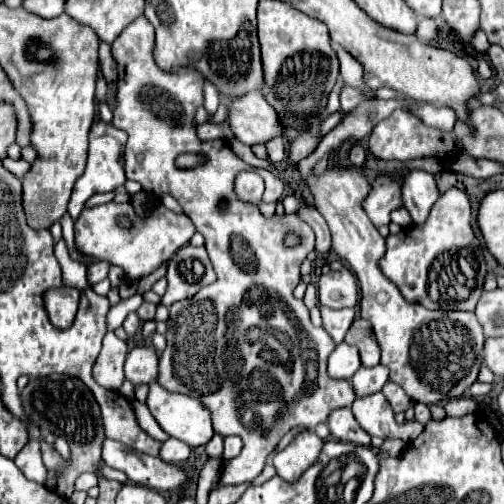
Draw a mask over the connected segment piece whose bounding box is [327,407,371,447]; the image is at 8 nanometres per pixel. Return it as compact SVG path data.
M345 407L335 409L329 415L327 425L329 425L329 431L331 431L333 439L349 441L349 443L355 443L355 445L365 445L365 447L371 443L371 437L359 427L351 409L345 409Z

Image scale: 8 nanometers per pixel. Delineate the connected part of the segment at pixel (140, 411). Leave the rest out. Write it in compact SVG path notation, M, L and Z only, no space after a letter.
M133 401L131 403L133 405L133 411L135 411L135 417L137 417L137 421L139 421L139 425L141 425L141 429L147 433L147 435L151 435L153 439L157 439L157 441L167 441L169 439L169 435L155 423L155 419L153 419L153 415L149 413L149 409L147 409L147 405L145 403L141 403L141 401Z

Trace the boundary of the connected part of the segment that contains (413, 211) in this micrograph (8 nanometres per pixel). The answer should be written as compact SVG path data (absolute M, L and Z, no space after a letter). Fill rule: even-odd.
M409 171L403 183L403 205L407 207L413 225L421 225L427 221L433 203L437 201L439 191L435 185L435 177L427 171Z

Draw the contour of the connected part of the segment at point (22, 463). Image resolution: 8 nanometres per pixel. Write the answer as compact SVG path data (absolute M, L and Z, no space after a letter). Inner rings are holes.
M29 441L23 451L19 451L19 455L13 459L15 465L23 471L23 475L35 483L45 485L47 481L47 469L41 461L41 447L37 441Z

